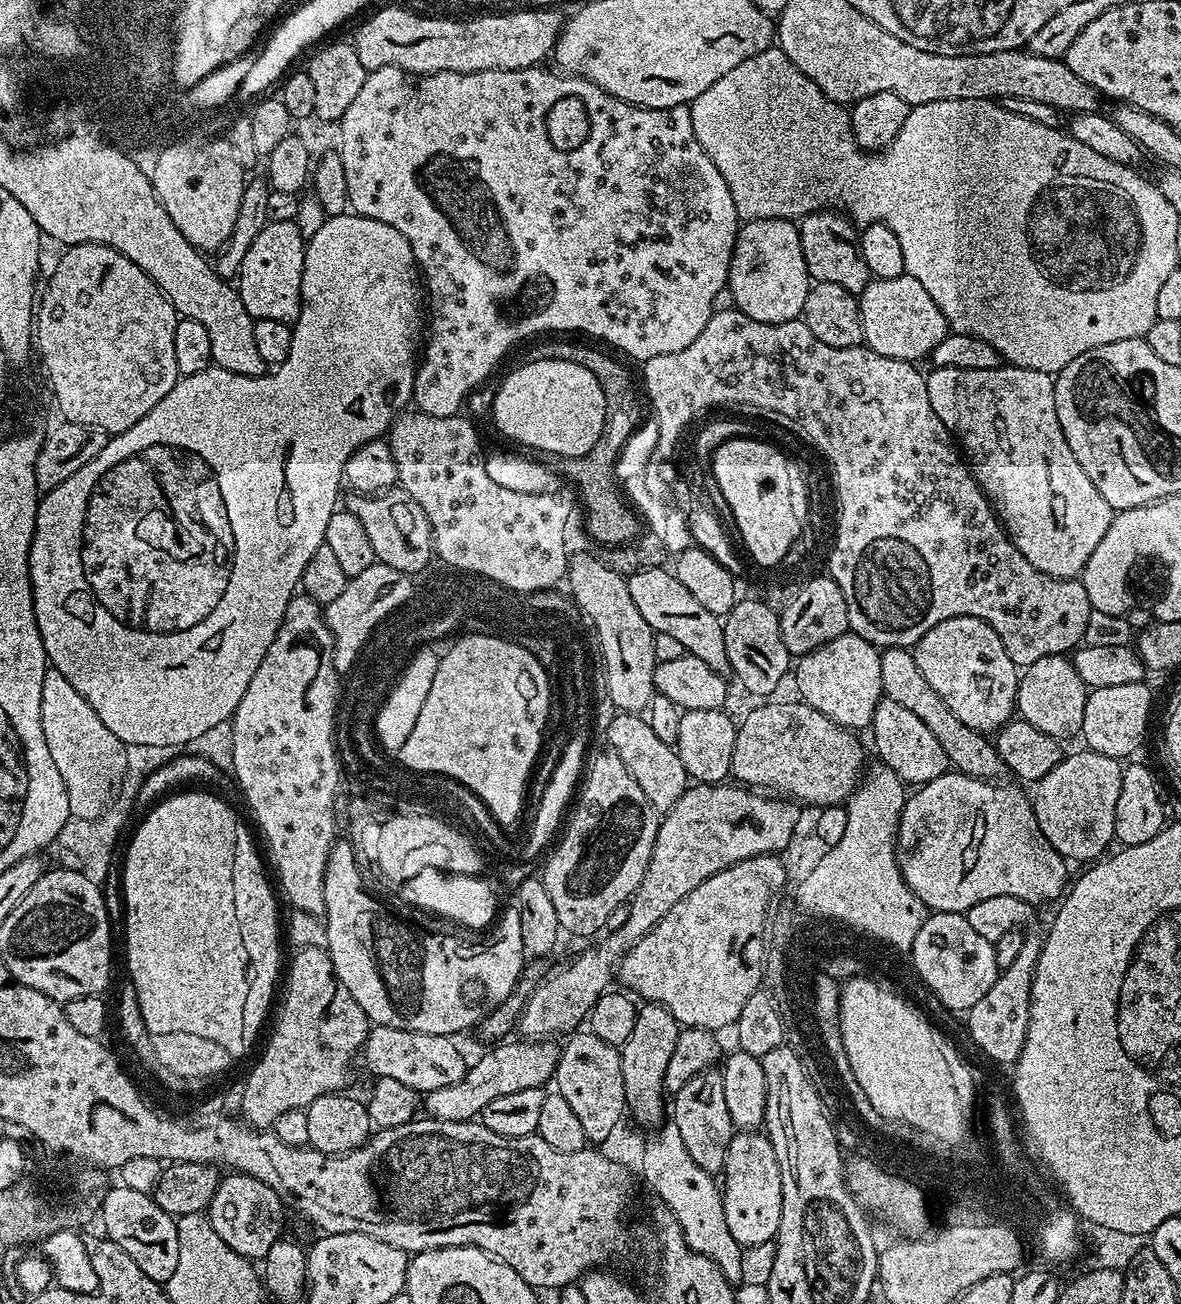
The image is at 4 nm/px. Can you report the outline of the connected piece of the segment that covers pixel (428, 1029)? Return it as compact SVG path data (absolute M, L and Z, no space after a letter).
M344 838L337 839L332 845L328 861L326 862L326 874L324 875L324 910L322 913L322 921L325 928L325 936L328 939L326 951L328 957L332 959L332 965L336 971L336 976L340 979L340 984L346 986L346 990L350 990L350 994L354 998L354 1002L358 1002L358 1006L362 1006L362 1010L368 1015L369 1021L373 1025L381 1024L382 1026L394 1026L402 1030L414 1030L422 1034L438 1034L439 1036L455 1037L456 1032L464 1032L467 1028L472 1028L487 1020L489 1014L496 1009L502 1002L506 1002L508 997L517 991L516 983L520 980L520 971L524 968L524 960L526 961L526 953L522 946L522 918L518 914L515 906L509 906L503 909L502 915L499 917L498 923L491 929L492 936L488 936L485 940L479 940L479 935L468 934L470 936L439 936L436 932L423 932L420 928L415 928L412 924L407 924L404 920L399 920L370 889L364 885L364 876L360 873L360 868L356 865L357 849L352 849L352 844Z

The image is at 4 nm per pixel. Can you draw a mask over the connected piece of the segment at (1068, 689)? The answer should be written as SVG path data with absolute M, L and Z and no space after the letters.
M1067 655L1038 658L1038 662L1023 669L1019 677L1020 685L1016 691L1019 719L1030 722L1030 726L1038 726L1042 734L1050 734L1061 742L1067 741L1067 736L1080 736L1089 689L1085 688L1082 678L1078 678L1078 670L1074 670Z

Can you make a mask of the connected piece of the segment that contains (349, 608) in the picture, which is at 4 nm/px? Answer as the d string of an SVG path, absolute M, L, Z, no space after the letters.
M382 563L371 564L366 566L366 570L362 570L362 574L351 577L349 579L346 590L342 590L342 594L338 594L338 598L334 598L334 602L330 602L323 609L324 623L327 624L328 629L333 632L334 640L339 647L335 649L334 656L337 661L344 660L348 656L348 652L344 648L348 648L351 644L363 646L372 636L373 632L392 615L393 612L403 609L404 604L412 596L412 584L407 575L398 570L394 570L390 566Z

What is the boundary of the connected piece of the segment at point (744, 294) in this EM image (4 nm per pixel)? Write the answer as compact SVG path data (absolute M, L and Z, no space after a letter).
M762 218L741 223L740 233L736 235L726 286L733 291L735 307L758 322L781 324L797 319L803 313L806 294L810 287L802 242L799 241L799 227L788 218Z

